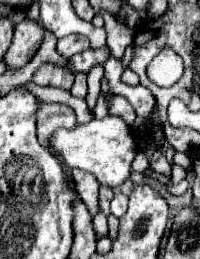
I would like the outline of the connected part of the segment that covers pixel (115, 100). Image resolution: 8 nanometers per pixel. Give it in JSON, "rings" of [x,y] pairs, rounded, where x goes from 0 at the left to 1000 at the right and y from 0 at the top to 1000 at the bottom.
{"rings":[[[555,363],[540,371],[545,394],[545,440],[590,444],[620,452],[620,467],[640,467],[650,483],[670,475],[680,459],[680,436],[670,436],[670,413],[620,382],[605,367]]]}

